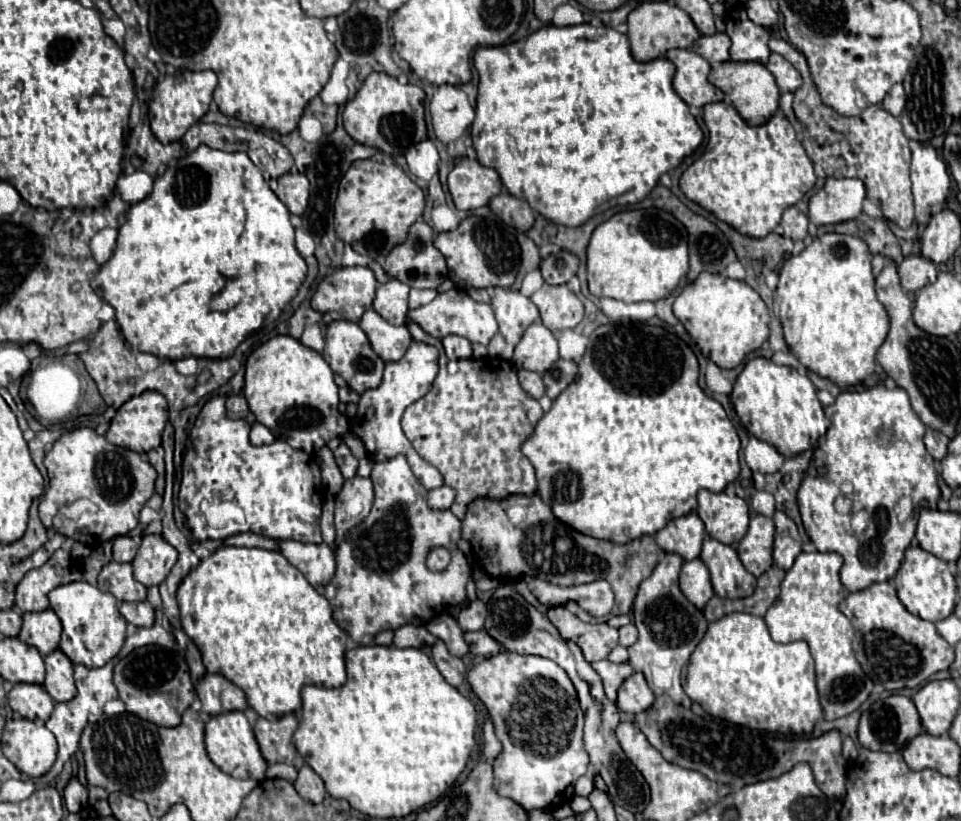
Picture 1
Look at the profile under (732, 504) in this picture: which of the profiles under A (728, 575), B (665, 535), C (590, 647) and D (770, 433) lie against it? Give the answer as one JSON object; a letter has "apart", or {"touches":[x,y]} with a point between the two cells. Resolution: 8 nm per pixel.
{"A":{"touches":[720,541]},"B":{"touches":[702,522]},"C":"apart","D":"apart"}

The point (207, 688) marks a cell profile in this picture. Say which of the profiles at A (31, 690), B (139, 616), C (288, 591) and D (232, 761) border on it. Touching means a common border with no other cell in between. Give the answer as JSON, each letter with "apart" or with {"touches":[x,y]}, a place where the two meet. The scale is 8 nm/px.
{"A":"apart","B":"apart","C":{"touches":[234,684]},"D":{"touches":[228,712]}}

